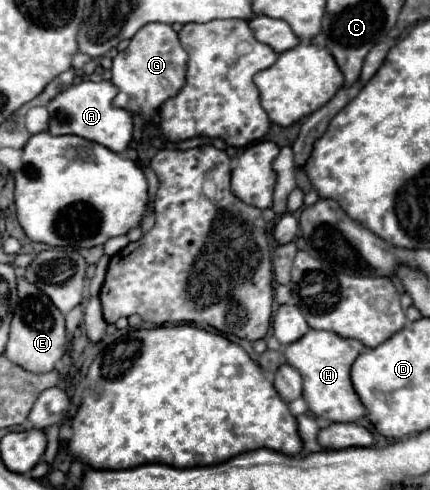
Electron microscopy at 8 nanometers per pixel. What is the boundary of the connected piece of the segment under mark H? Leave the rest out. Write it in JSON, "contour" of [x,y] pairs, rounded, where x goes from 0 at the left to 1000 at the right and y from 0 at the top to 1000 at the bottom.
{"contour":[[[719,673],[691,698],[663,706],[663,739],[681,747],[705,771],[705,816],[733,849],[760,853],[765,861],[826,861],[849,849],[849,833],[821,796],[812,755],[849,706],[830,694],[793,690],[774,678]]]}

